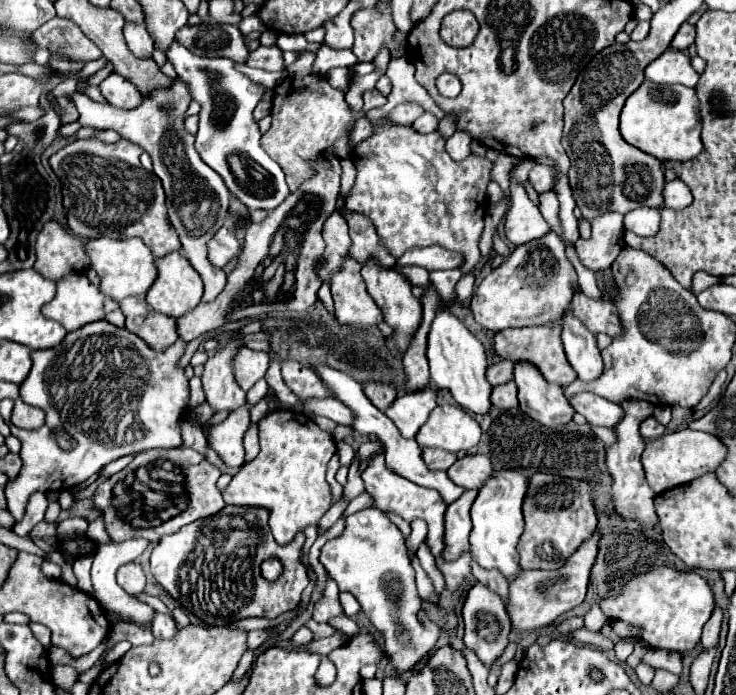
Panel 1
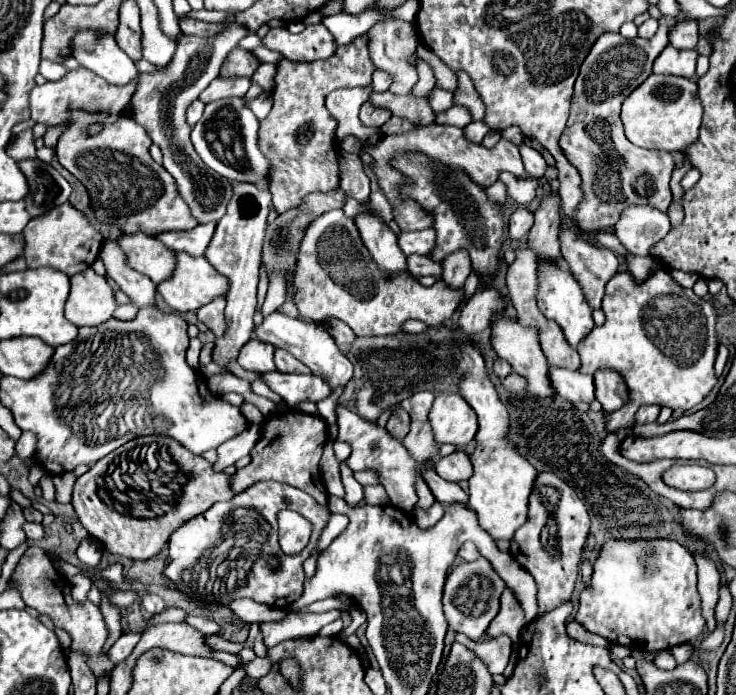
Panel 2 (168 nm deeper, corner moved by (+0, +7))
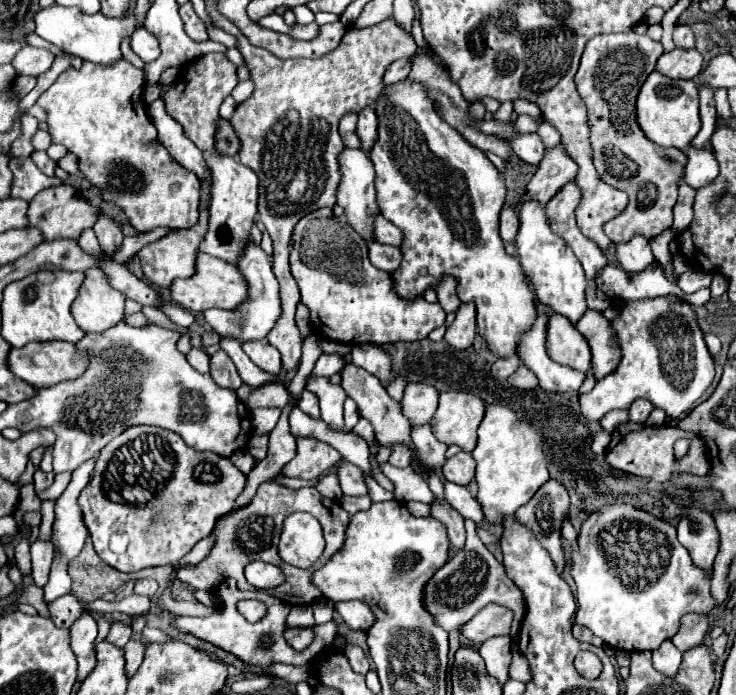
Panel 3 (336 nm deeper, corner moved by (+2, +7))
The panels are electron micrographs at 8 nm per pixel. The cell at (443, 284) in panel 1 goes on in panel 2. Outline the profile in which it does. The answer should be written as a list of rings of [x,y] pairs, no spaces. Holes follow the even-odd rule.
[[[414,255],[406,259],[406,267],[408,271],[418,279],[422,275],[434,275],[440,277],[442,275],[442,265],[434,263],[430,257],[422,257],[422,255]]]

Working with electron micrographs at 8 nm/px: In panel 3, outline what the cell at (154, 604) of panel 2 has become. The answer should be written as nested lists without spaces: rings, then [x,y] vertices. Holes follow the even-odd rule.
[[[138,579],[134,593],[136,595],[148,595],[152,599],[158,593],[158,583],[154,579]]]

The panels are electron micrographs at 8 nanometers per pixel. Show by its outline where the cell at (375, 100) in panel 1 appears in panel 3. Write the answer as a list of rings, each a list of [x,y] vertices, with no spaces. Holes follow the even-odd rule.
[[[372,107],[362,109],[358,113],[358,135],[362,141],[362,149],[370,151],[370,147],[376,141],[376,133],[378,133],[378,117],[376,111]]]

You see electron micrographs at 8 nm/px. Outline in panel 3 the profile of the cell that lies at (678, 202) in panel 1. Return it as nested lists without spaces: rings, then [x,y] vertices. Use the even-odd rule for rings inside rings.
[[[688,147],[686,157],[688,157],[688,167],[684,169],[684,181],[690,187],[700,189],[716,179],[718,165],[716,165],[716,159],[712,155],[712,149],[696,151],[696,149]]]

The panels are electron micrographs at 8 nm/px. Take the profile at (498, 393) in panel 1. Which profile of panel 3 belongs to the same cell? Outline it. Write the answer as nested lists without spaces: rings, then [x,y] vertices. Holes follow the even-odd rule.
[[[520,365],[520,367],[516,369],[516,373],[514,373],[512,377],[508,377],[508,383],[514,385],[514,387],[518,387],[518,389],[526,389],[526,391],[538,387],[536,375],[534,375],[526,365]]]

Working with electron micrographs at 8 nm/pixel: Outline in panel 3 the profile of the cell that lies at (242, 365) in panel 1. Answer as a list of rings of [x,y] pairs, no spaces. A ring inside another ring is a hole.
[[[266,339],[264,341],[248,341],[248,343],[242,343],[242,347],[260,369],[264,369],[268,373],[280,373],[280,369],[282,369],[280,353]]]

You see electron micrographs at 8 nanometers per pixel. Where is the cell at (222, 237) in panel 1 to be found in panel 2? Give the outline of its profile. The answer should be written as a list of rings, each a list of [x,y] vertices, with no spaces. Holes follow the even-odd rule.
[[[206,223],[206,225],[196,225],[190,231],[166,231],[156,235],[156,239],[160,239],[168,249],[172,251],[186,251],[194,257],[204,255],[204,249],[208,247],[212,233],[214,233],[216,223]]]

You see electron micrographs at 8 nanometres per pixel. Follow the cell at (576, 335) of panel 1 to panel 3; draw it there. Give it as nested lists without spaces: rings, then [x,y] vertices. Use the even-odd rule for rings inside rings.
[[[526,199],[520,209],[520,231],[516,235],[516,251],[538,303],[548,311],[568,317],[576,325],[588,311],[584,269],[574,257],[572,249],[568,249],[568,245],[564,245],[564,241],[550,231],[544,209],[534,205],[534,201],[530,199]]]

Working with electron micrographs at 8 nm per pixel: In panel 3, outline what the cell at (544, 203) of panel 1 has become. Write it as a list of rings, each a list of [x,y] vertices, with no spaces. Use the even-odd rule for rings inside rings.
[[[542,123],[542,125],[538,127],[538,131],[536,131],[536,133],[538,133],[538,137],[542,139],[542,143],[544,143],[544,149],[546,149],[546,151],[548,151],[550,147],[554,149],[554,147],[558,145],[558,141],[560,141],[560,139],[558,139],[556,129],[552,129],[552,125],[548,125],[548,123],[546,123],[546,125]]]

